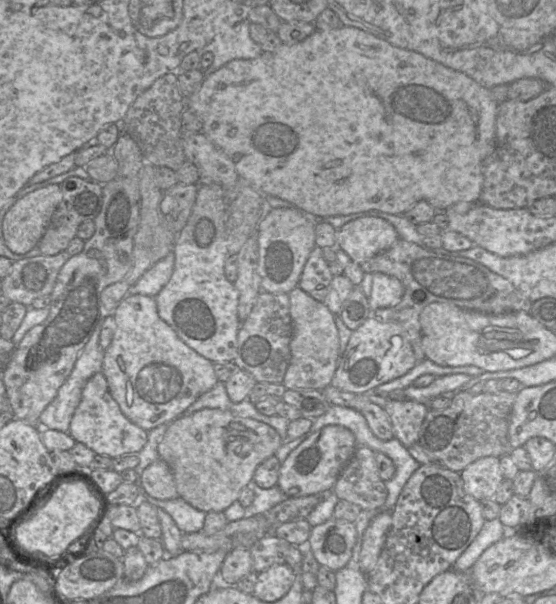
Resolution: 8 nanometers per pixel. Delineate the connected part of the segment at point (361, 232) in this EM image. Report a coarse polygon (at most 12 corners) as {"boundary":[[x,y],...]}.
{"boundary":[[380,217],[337,229],[337,248],[362,264],[400,239]]}

